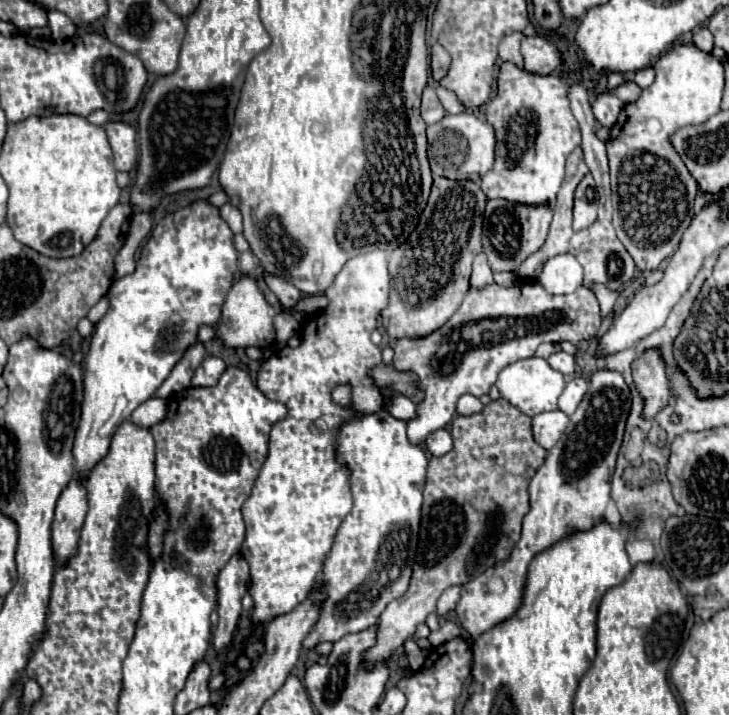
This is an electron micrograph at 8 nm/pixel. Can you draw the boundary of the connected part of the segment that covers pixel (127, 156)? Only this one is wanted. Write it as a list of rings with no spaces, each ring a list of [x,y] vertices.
[[[109,122],[105,124],[105,132],[115,156],[115,168],[119,172],[131,172],[137,168],[137,134],[129,124]]]

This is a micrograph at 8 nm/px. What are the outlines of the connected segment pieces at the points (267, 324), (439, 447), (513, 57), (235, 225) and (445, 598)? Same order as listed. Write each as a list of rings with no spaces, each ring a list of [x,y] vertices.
[[[243,276],[239,282],[235,282],[225,298],[225,304],[221,308],[221,322],[217,326],[219,330],[219,340],[223,342],[225,348],[247,348],[247,346],[257,346],[257,348],[267,348],[275,342],[275,308],[271,308],[263,294],[257,288],[255,278]]]
[[[441,428],[441,430],[435,430],[433,434],[429,434],[429,438],[425,440],[425,446],[427,450],[433,454],[433,456],[443,456],[451,450],[453,442],[451,442],[451,434],[449,430]]]
[[[517,32],[517,34],[505,36],[505,38],[499,42],[499,58],[501,58],[501,60],[509,60],[509,62],[517,64],[519,68],[523,68],[523,56],[521,56],[521,52],[519,52],[521,38],[523,38],[523,34]]]
[[[225,204],[225,206],[219,208],[219,214],[221,214],[221,218],[229,224],[229,228],[231,228],[233,232],[241,232],[241,230],[243,230],[243,226],[241,226],[241,214],[239,214],[239,210],[237,210],[235,206]]]
[[[451,586],[449,590],[445,590],[437,602],[437,612],[443,616],[443,614],[449,614],[455,610],[457,602],[461,598],[461,586]]]

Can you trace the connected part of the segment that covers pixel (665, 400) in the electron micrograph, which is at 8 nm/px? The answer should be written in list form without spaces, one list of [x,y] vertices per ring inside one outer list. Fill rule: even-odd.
[[[647,350],[641,358],[633,362],[633,380],[639,394],[645,400],[645,416],[657,414],[671,402],[671,392],[667,376],[663,370],[663,360],[655,350]]]

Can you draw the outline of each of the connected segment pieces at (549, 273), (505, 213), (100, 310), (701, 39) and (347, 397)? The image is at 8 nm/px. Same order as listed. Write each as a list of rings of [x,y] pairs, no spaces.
[[[559,254],[545,262],[537,280],[549,294],[569,294],[581,286],[583,270],[573,254]]]
[[[487,200],[483,214],[483,250],[489,256],[489,264],[495,272],[509,272],[521,264],[527,256],[537,252],[545,238],[553,218],[553,204],[529,206],[509,200]]]
[[[101,298],[101,300],[91,308],[91,312],[87,314],[87,318],[89,318],[93,324],[97,324],[97,322],[105,316],[107,310],[109,310],[109,300],[107,300],[107,298]]]
[[[701,26],[699,30],[695,30],[693,32],[693,44],[695,46],[699,46],[701,50],[705,50],[705,52],[709,52],[711,48],[713,48],[713,34],[709,32],[709,28],[707,26]]]
[[[337,384],[333,390],[333,402],[345,408],[351,408],[351,386],[349,384]]]

